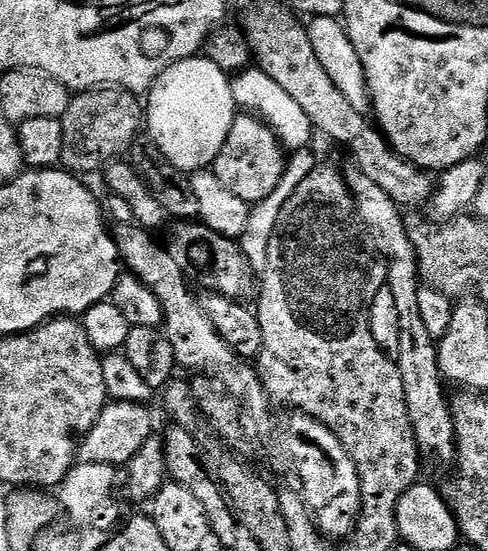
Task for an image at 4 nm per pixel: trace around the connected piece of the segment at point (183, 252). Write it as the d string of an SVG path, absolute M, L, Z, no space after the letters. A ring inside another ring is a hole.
M178 220L173 225L169 227L170 255L172 260L176 260L180 272L184 272L184 276L189 278L195 287L203 286L203 291L239 300L255 297L256 271L235 239L220 236L220 232L212 232L212 228L203 226L198 220Z

